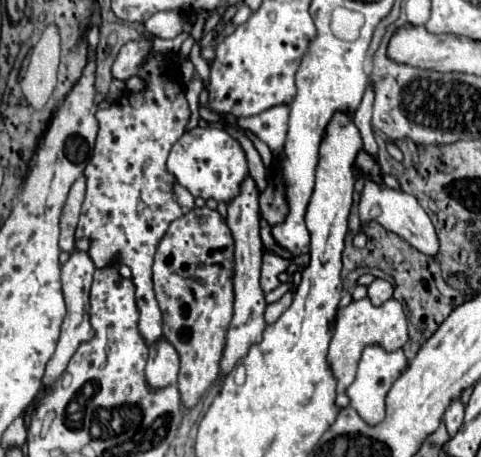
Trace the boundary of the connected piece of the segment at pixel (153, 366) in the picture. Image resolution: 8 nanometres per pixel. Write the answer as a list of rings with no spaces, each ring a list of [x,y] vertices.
[[[161,337],[149,347],[149,361],[145,367],[147,383],[153,389],[175,385],[177,373],[179,373],[179,353],[167,339]]]

